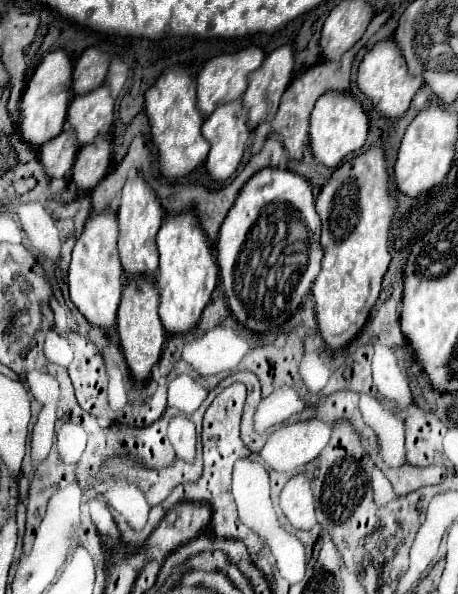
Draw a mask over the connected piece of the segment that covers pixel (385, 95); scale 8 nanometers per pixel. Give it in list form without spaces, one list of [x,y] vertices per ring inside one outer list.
[[[386,40],[376,44],[362,60],[360,68],[358,68],[358,88],[360,92],[372,102],[372,106],[376,108],[378,114],[382,114],[384,118],[390,120],[398,120],[408,108],[410,102],[414,98],[414,94],[418,92],[418,88],[422,86],[422,78],[418,76],[408,76],[408,68],[406,62],[402,58],[402,54],[398,52],[398,48],[394,46],[394,40]]]

